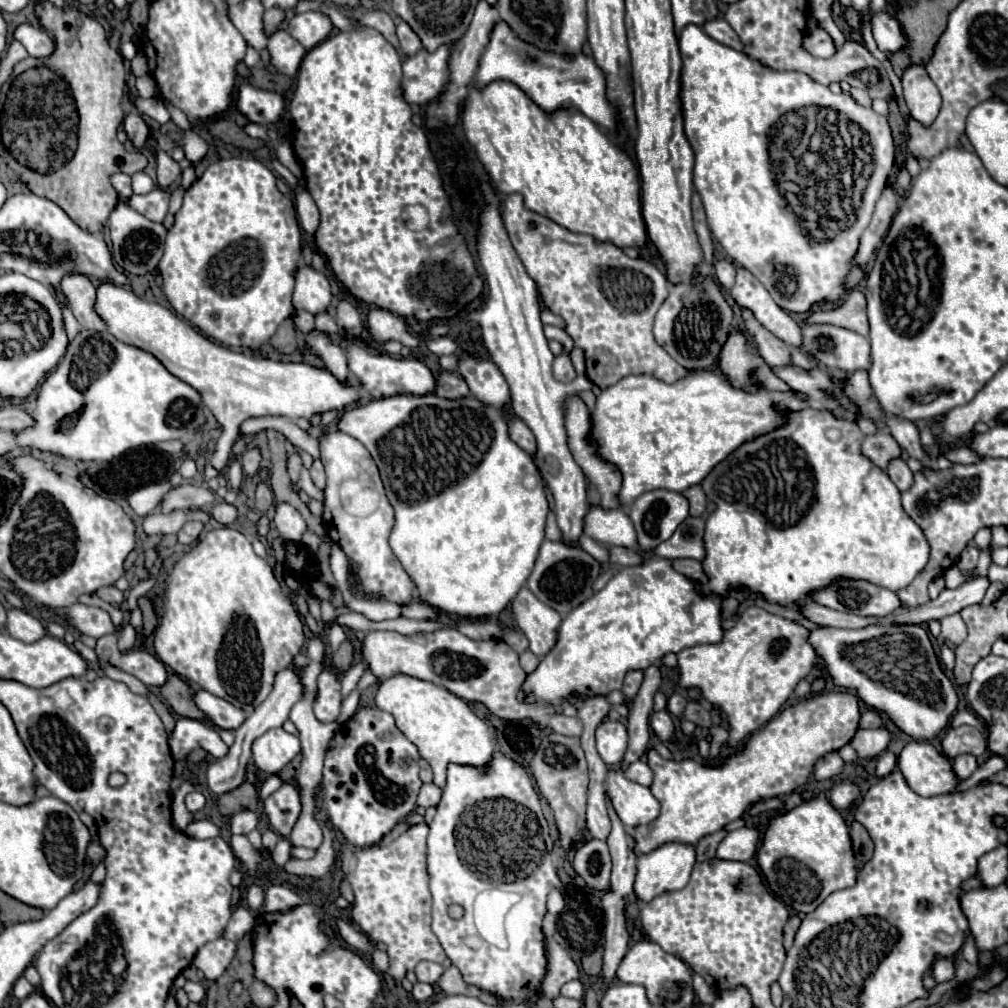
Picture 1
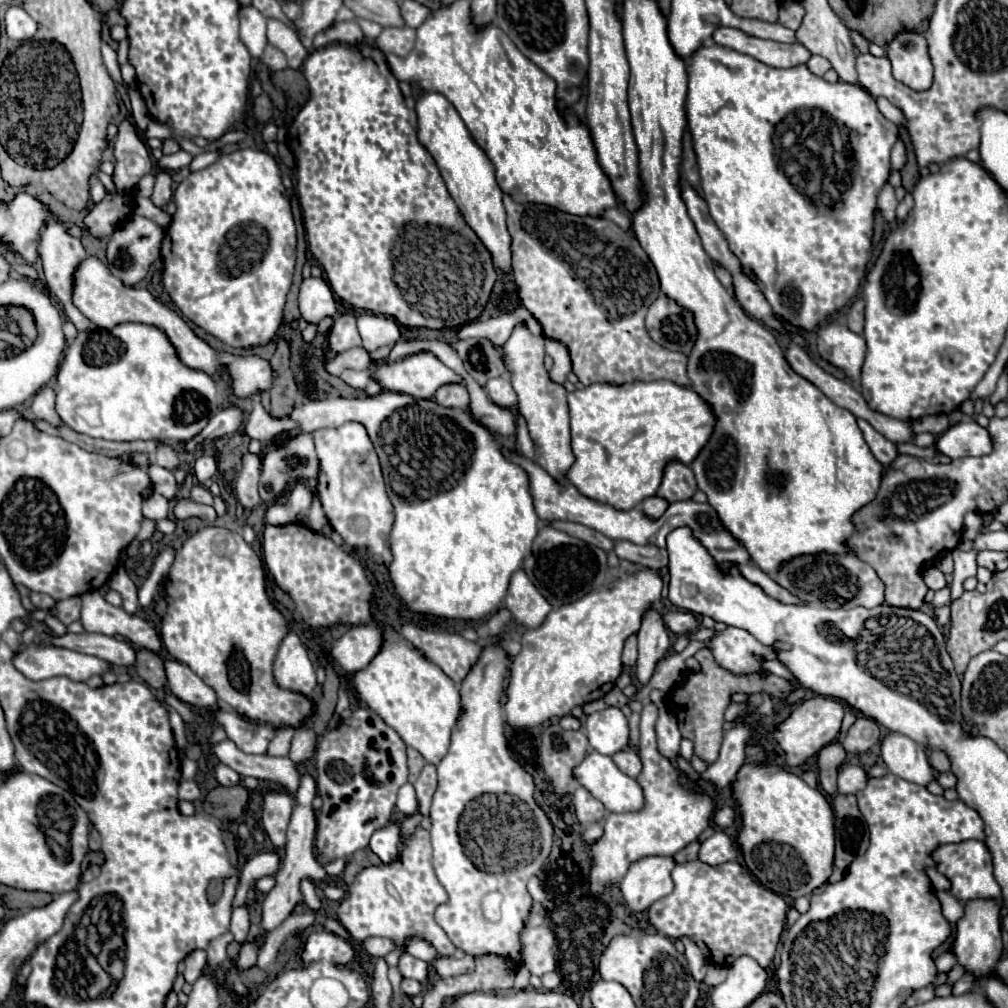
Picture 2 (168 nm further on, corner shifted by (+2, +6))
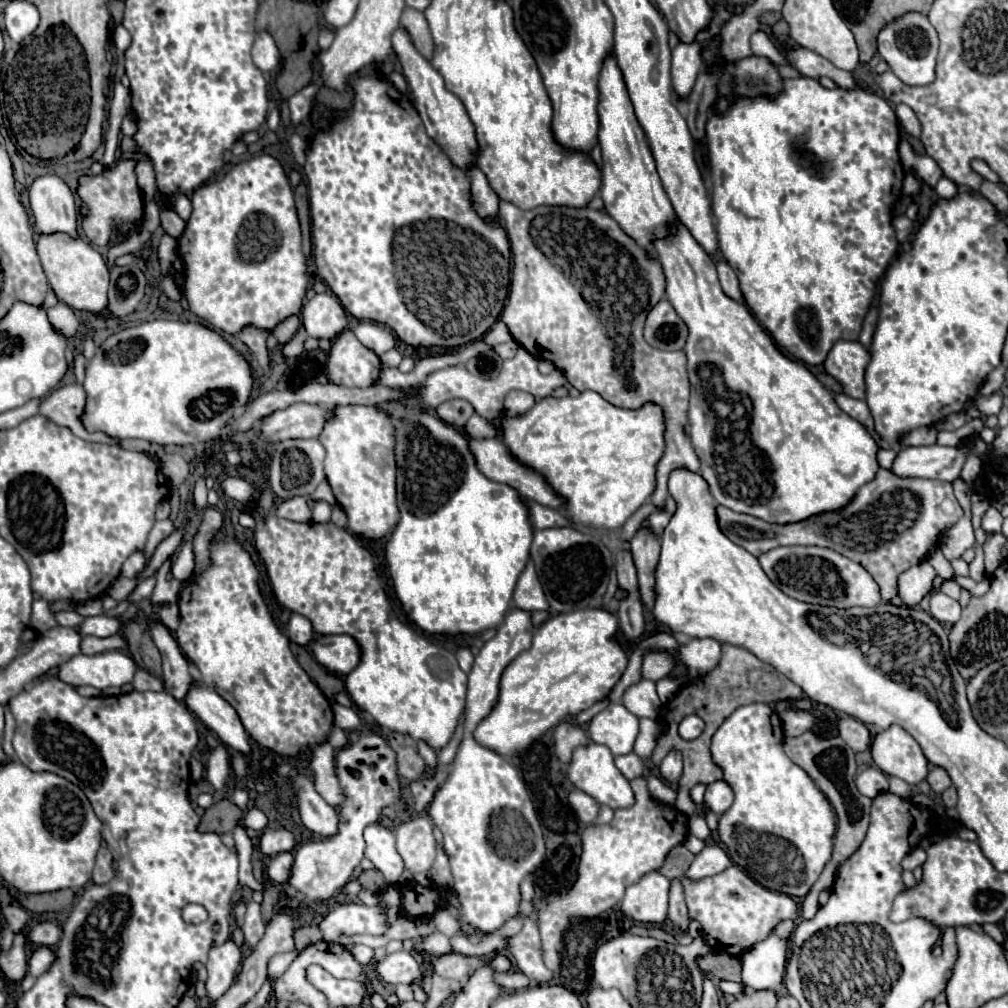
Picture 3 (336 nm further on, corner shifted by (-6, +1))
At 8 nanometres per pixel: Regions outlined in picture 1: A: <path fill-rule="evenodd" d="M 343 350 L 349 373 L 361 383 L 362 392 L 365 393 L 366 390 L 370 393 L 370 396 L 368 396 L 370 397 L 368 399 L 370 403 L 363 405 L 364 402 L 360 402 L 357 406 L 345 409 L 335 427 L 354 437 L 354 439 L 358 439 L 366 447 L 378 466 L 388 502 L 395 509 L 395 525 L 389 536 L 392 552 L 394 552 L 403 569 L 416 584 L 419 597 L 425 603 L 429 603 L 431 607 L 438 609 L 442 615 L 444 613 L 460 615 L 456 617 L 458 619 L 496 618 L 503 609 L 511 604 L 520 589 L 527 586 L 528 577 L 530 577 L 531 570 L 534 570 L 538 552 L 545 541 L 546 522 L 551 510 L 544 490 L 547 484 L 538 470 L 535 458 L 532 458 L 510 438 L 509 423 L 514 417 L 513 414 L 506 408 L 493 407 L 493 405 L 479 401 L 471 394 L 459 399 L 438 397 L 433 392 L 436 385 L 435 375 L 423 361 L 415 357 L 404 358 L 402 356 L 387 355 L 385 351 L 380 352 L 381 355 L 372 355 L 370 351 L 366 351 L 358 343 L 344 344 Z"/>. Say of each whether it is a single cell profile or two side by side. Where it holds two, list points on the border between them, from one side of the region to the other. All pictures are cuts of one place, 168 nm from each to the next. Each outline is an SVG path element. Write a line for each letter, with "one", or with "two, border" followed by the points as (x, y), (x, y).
A: two, border (432, 392), (426, 394), (400, 393), (370, 399)

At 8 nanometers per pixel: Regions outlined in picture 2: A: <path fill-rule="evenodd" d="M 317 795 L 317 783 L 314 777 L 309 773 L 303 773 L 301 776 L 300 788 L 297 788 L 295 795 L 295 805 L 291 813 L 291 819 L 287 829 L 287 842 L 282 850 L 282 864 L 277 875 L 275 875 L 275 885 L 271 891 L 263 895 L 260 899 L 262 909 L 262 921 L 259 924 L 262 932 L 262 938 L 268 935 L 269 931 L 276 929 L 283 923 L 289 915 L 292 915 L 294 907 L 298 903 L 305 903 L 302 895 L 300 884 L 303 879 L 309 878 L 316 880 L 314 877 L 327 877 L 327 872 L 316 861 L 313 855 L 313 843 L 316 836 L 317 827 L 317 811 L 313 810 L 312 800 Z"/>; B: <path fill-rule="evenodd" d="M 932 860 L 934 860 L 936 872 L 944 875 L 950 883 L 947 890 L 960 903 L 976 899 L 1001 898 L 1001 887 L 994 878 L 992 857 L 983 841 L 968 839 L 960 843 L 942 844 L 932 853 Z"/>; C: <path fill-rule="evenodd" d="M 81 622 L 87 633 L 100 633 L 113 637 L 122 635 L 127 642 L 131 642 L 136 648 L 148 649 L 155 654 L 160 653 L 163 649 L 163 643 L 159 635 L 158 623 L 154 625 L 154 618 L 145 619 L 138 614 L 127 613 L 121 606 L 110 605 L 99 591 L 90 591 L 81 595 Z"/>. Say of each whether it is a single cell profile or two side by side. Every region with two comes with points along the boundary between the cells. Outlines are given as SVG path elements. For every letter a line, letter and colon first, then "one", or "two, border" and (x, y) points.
A: one
B: one
C: one

